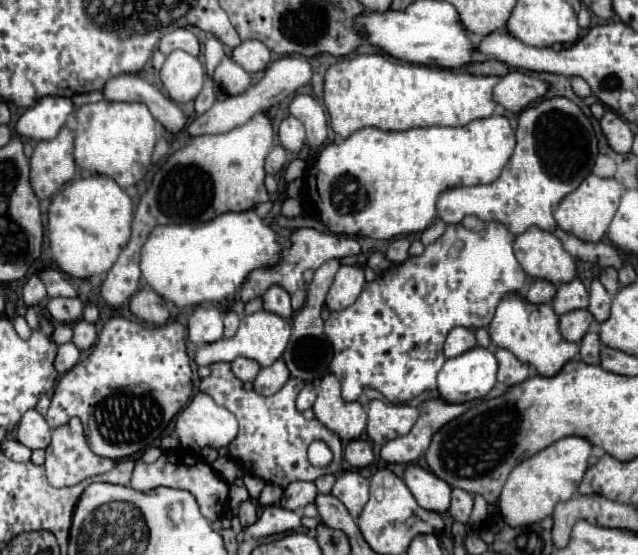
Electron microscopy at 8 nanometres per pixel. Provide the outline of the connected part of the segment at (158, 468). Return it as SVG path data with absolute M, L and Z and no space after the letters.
M166 452L154 464L146 464L146 462L138 460L134 466L134 472L132 472L132 484L130 486L134 490L140 490L140 492L148 492L148 490L154 490L158 486L188 490L196 498L202 516L210 522L218 520L228 506L228 484L202 458L192 456L192 454Z

